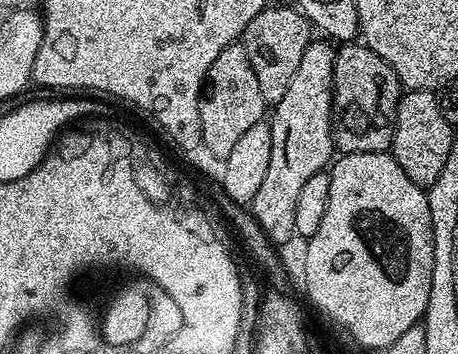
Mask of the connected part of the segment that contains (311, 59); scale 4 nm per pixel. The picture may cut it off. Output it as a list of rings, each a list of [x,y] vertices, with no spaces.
[[[311,40],[307,51],[301,57],[292,80],[288,83],[288,90],[283,99],[272,106],[272,113],[268,121],[272,128],[272,156],[268,163],[268,173],[265,174],[260,189],[248,206],[253,211],[261,228],[269,236],[274,244],[286,242],[295,237],[294,225],[296,224],[296,196],[300,196],[300,188],[310,177],[316,176],[316,172],[326,170],[335,157],[334,149],[334,51],[335,47],[329,41]]]

